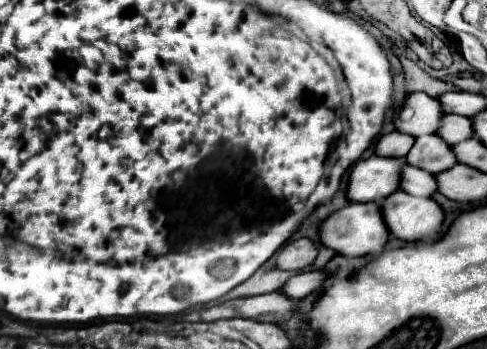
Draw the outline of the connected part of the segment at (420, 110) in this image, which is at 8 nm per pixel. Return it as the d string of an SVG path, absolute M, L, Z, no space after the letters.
M408 93L406 105L414 109L414 117L408 121L400 121L400 119L394 121L400 133L408 133L412 137L436 133L440 125L440 117L442 117L438 99L428 97L426 93Z

